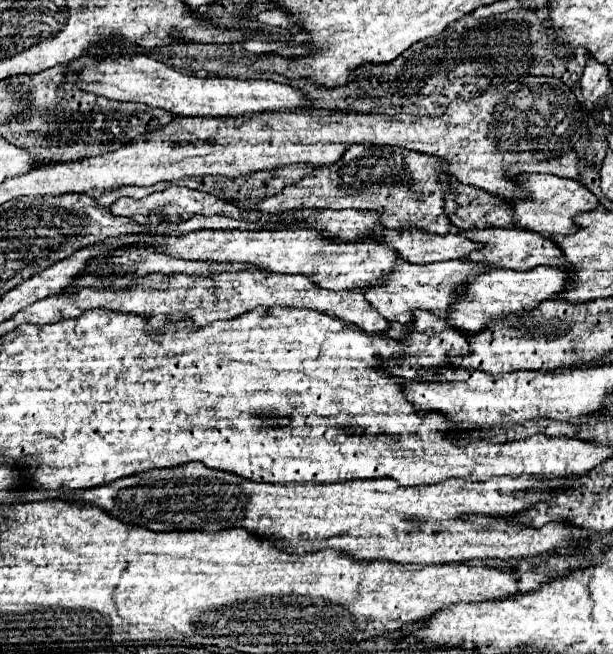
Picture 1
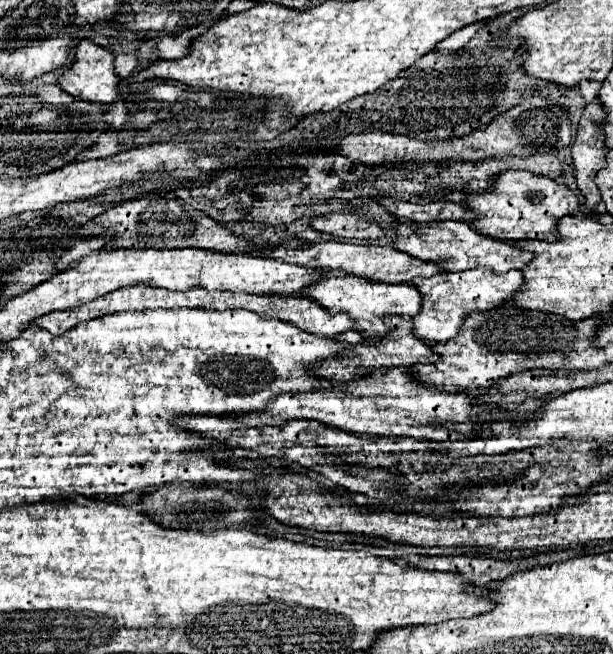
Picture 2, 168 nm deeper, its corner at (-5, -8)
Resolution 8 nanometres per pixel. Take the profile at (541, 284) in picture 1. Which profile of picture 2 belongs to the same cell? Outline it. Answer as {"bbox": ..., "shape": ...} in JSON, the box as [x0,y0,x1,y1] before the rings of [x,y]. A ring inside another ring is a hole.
{"bbox":[410,268,524,342],"shape":[[[474,268],[454,274],[452,272],[436,274],[434,278],[414,278],[410,282],[418,286],[422,294],[422,310],[418,316],[414,316],[414,332],[418,334],[418,338],[424,338],[428,342],[448,342],[450,338],[458,336],[458,332],[462,330],[462,322],[470,314],[488,312],[496,306],[508,304],[518,294],[518,288],[522,288],[524,276],[518,270],[508,270],[506,274],[494,274],[486,268],[482,270]]]}

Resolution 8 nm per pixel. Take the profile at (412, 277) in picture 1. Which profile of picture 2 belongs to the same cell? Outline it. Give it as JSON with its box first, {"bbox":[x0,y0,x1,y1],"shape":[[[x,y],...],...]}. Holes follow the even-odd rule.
{"bbox":[302,276,422,336],"shape":[[[330,276],[314,286],[310,286],[302,296],[314,298],[318,304],[328,308],[330,312],[348,312],[358,326],[354,330],[362,332],[364,336],[382,336],[386,334],[388,326],[384,324],[386,316],[416,316],[422,306],[420,290],[414,284],[386,284],[386,282],[366,282],[366,278],[354,276]]]}

